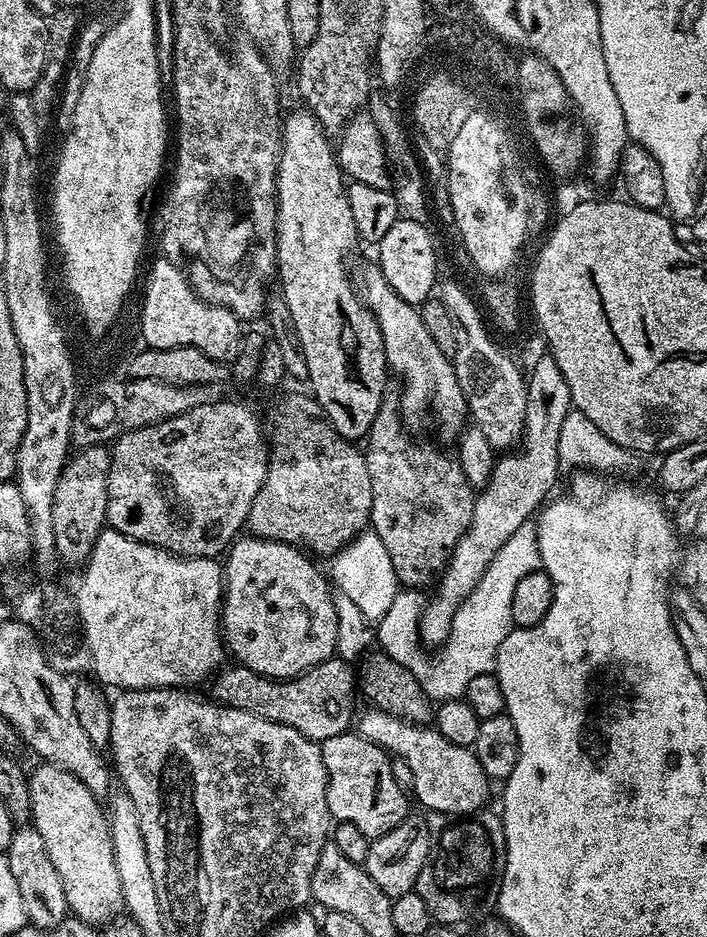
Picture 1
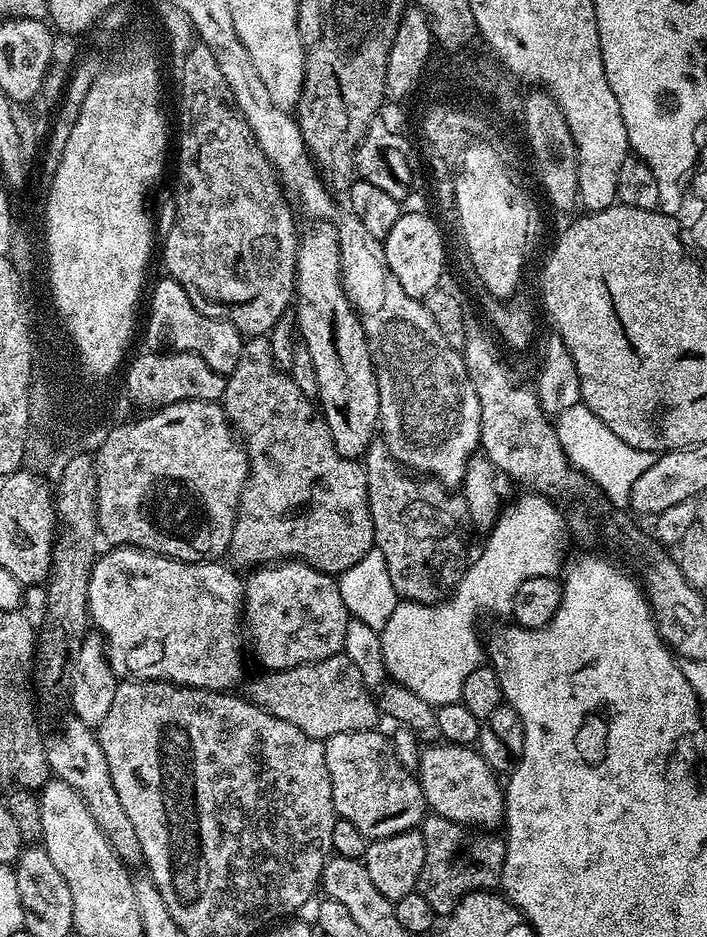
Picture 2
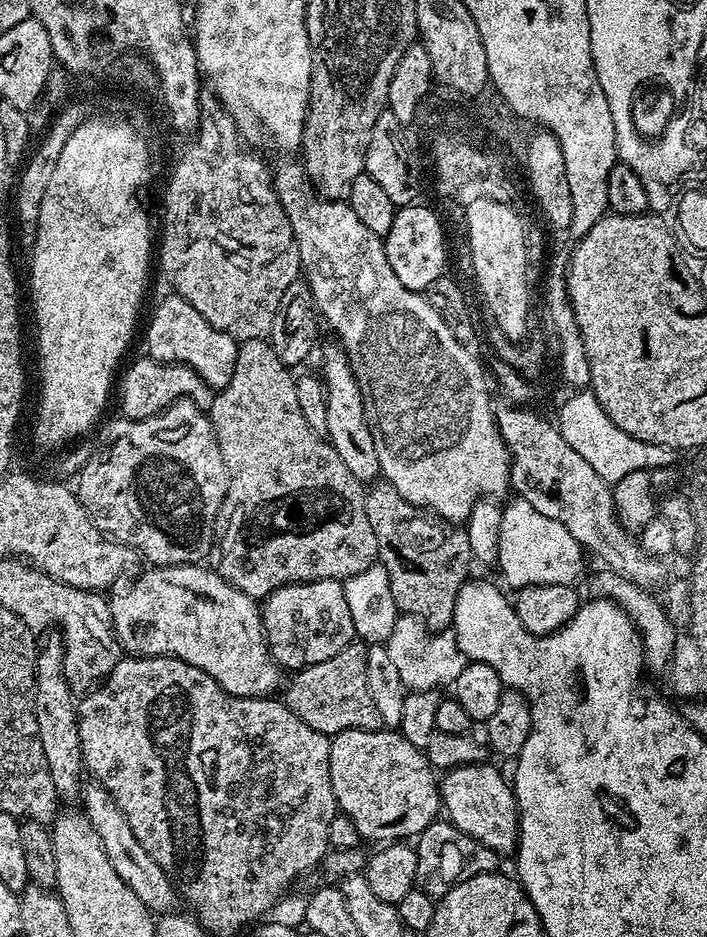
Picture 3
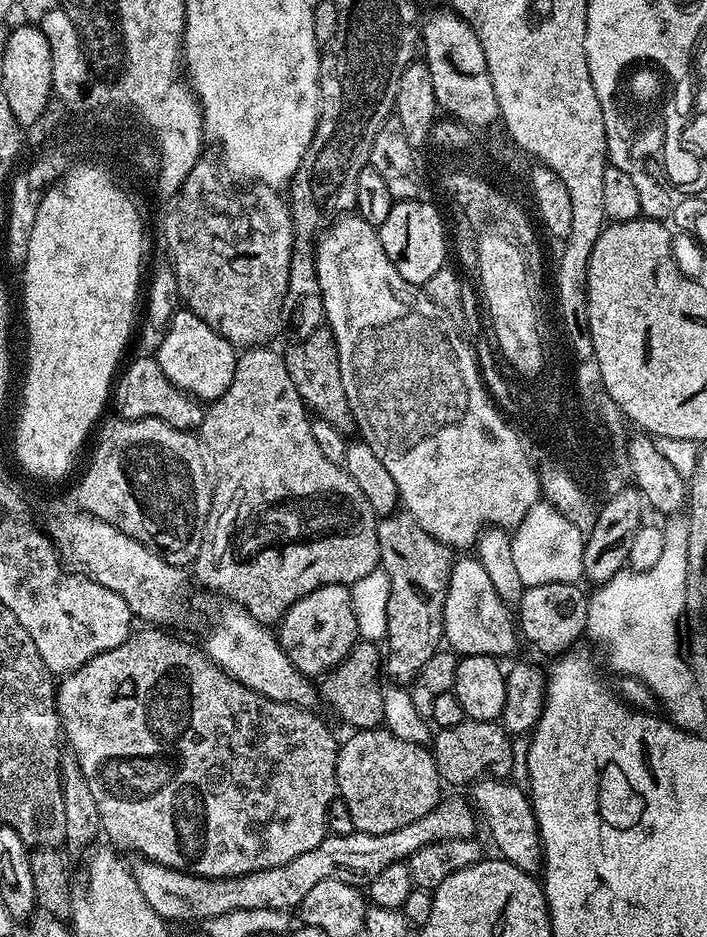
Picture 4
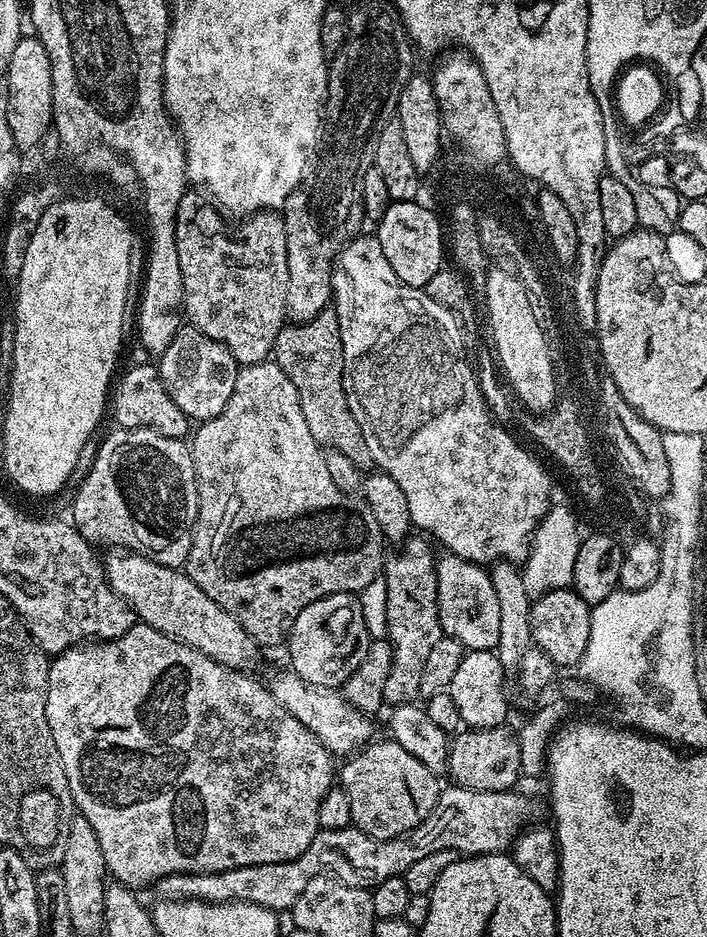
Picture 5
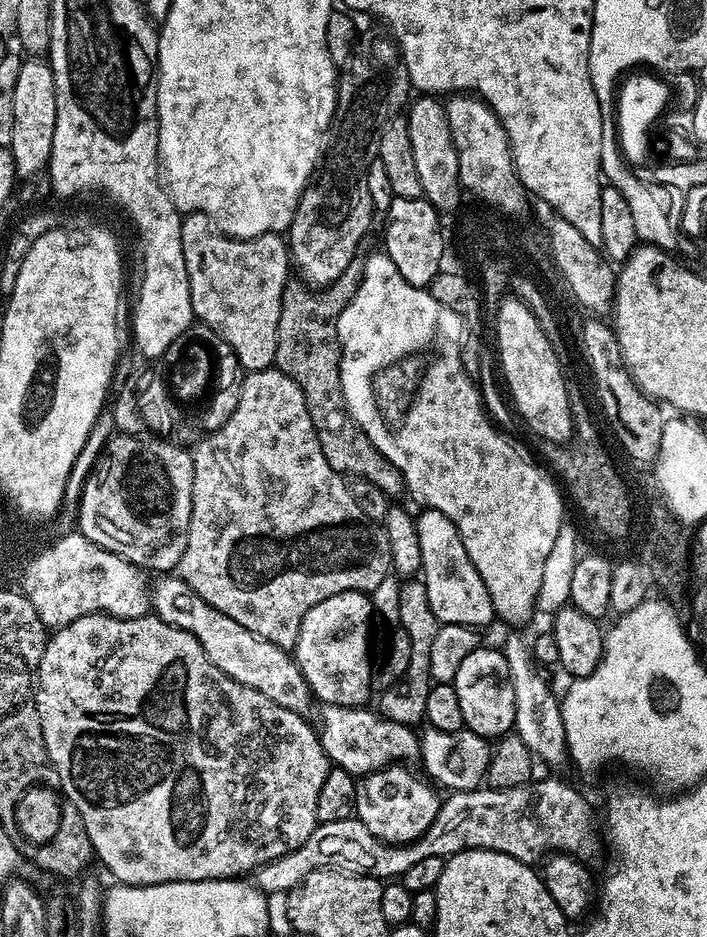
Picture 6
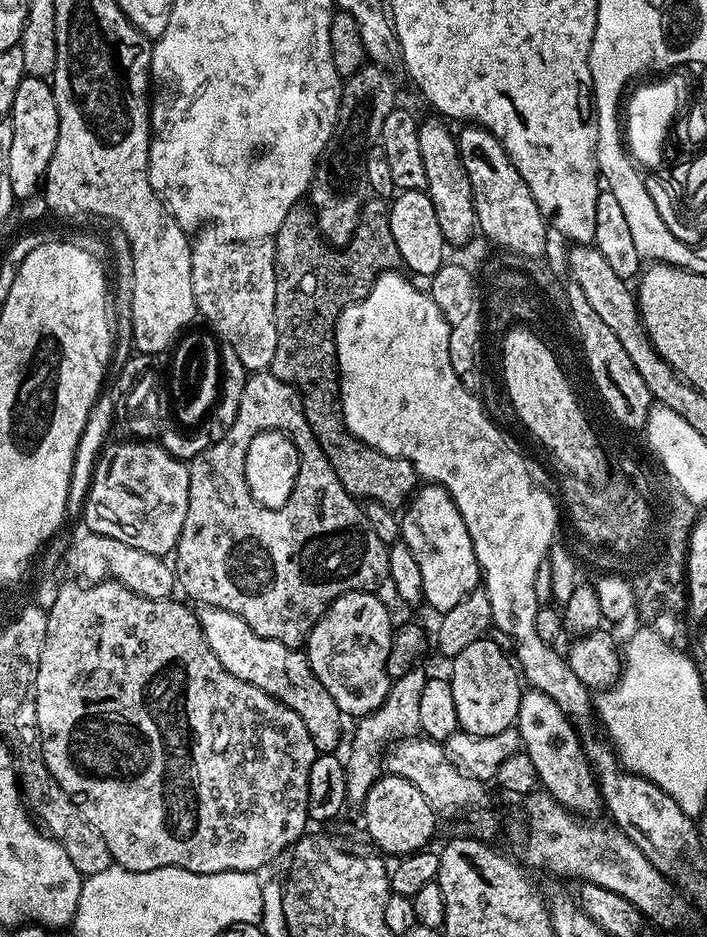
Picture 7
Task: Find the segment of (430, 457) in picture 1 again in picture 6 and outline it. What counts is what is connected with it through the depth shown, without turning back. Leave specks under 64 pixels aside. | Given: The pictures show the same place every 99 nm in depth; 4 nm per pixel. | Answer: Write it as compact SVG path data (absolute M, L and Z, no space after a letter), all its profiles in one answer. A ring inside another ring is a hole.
M408 578L399 585L398 618L399 627L406 630L410 638L410 662L406 666L404 675L394 681L390 687L379 693L380 705L378 711L387 720L399 724L416 726L421 723L426 714L426 694L430 694L433 678L430 672L430 644L432 643L438 621L434 618L434 610L430 610L430 598L426 598L426 586L423 579Z

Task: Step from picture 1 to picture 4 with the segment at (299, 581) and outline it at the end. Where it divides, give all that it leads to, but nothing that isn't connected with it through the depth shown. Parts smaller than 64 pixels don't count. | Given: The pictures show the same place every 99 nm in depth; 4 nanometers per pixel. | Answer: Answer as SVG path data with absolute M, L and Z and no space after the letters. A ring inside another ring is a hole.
M346 584L322 586L286 610L284 619L278 625L278 639L286 658L294 662L297 672L309 678L323 677L338 667L357 644L359 630L351 592L351 587Z

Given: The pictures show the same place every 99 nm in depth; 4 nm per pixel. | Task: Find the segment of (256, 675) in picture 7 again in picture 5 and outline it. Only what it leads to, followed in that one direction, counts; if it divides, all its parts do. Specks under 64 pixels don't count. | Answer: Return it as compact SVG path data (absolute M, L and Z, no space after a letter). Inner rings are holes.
M112 550L109 553L109 556L105 555L102 560L108 584L143 623L148 624L162 634L182 641L183 644L190 645L194 650L206 654L222 666L233 670L251 669L250 666L255 662L256 651L258 651L256 640L250 634L246 634L246 630L241 624L230 614L226 614L226 610L222 610L222 606L218 606L218 602L206 598L206 594L202 594L199 586L181 569L167 568L158 562L148 560L145 556L138 556L136 553L127 550Z

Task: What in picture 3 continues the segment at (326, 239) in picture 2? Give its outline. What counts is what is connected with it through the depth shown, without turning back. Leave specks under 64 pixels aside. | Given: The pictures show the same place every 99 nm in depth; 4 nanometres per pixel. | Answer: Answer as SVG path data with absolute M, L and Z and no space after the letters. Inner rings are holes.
M331 342L324 348L324 374L322 381L327 392L325 394L328 433L326 439L334 446L338 458L354 474L354 478L361 482L375 481L381 475L378 462L378 450L374 450L374 434L370 434L370 426L364 409L362 390L354 378L354 370L339 343Z

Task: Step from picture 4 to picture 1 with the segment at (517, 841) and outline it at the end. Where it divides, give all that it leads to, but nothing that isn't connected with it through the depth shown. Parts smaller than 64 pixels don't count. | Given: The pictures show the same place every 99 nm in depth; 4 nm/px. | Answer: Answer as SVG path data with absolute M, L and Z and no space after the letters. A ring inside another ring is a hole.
M367 711L361 716L359 713L355 731L363 740L374 742L385 752L397 752L401 756L402 764L409 767L413 775L410 792L415 799L417 796L432 812L449 812L452 818L464 818L476 814L476 811L479 813L485 807L483 804L488 800L490 781L472 748L446 742L435 727L407 724L404 719L399 720L385 712Z

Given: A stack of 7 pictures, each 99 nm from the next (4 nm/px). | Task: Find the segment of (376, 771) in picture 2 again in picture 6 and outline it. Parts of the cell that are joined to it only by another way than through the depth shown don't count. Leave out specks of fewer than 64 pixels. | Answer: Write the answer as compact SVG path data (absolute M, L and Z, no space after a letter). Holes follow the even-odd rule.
M411 767L380 768L377 772L368 773L356 786L355 819L363 822L366 830L370 830L370 834L374 834L380 840L385 840L388 844L409 844L410 841L417 840L430 826L430 822L434 822L442 803L441 797L436 797L437 789L423 775L415 776L408 768Z

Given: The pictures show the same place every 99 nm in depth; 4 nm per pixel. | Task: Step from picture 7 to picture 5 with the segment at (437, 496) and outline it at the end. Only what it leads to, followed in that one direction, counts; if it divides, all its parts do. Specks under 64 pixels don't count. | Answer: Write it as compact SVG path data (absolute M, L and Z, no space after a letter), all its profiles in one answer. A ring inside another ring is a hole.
M444 554L436 561L436 577L441 633L456 639L469 652L495 649L498 642L498 598L494 598L494 586L488 572L471 560Z

